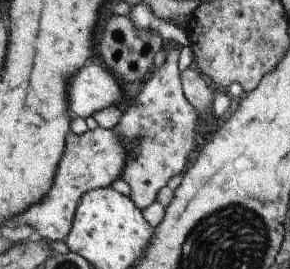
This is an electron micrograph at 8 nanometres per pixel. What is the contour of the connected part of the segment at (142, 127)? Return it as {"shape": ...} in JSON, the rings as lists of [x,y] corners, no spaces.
{"shape":[[[169,41],[171,47],[166,47],[165,62],[157,67],[146,82],[146,87],[134,103],[127,103],[123,107],[122,117],[114,131],[122,139],[122,147],[126,153],[126,163],[122,171],[122,181],[130,185],[130,199],[136,203],[138,209],[146,209],[156,200],[156,195],[166,186],[173,175],[180,174],[188,155],[196,147],[196,121],[198,116],[194,106],[184,95],[178,60],[183,47],[176,41]]]}

